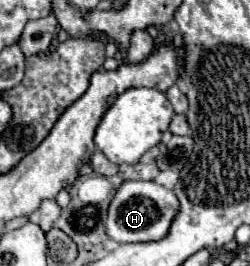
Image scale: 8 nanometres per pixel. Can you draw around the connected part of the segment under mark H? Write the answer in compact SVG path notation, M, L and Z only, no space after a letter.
M124 181L110 207L108 207L108 221L106 221L106 235L118 243L138 243L138 241L158 241L162 239L174 215L178 213L178 199L174 191L158 185L154 181Z

